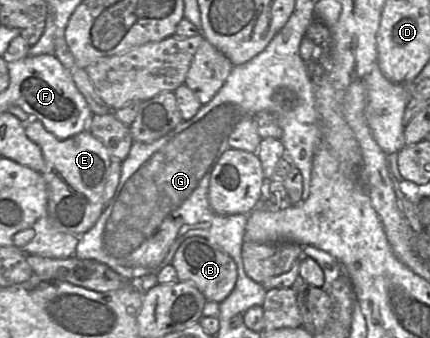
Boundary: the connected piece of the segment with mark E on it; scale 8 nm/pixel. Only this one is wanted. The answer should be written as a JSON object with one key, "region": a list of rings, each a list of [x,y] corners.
{"region":[[[30,119],[24,128],[26,136],[42,151],[44,167],[41,174],[48,194],[49,221],[64,233],[81,236],[94,226],[104,211],[103,191],[111,164],[107,149],[88,130],[59,139],[37,119]]]}

